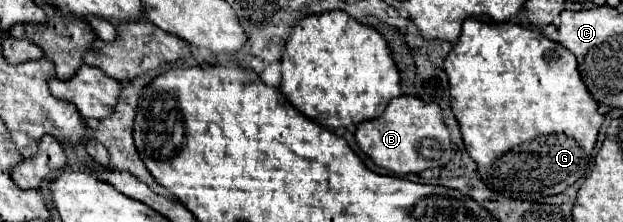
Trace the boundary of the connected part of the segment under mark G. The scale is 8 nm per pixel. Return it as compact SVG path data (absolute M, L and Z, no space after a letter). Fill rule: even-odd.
M474 16L468 18L462 26L462 34L458 38L458 42L454 44L452 52L448 54L446 62L444 62L444 70L448 74L450 80L450 98L452 98L452 108L454 114L460 122L460 130L462 130L462 138L464 138L464 146L470 154L470 158L478 164L478 172L482 176L482 180L486 182L488 188L502 192L508 198L516 198L516 200L532 200L532 202L540 202L544 196L552 196L552 194L560 194L564 192L568 186L572 186L578 178L582 178L588 168L590 168L590 158L592 158L592 150L596 144L596 136L598 130L604 122L604 114L598 112L598 102L594 100L594 96L590 94L590 90L586 88L580 72L578 72L578 62L576 56L564 48L562 44L548 40L544 34L524 28L520 24L512 24L512 22L492 22L488 16Z

